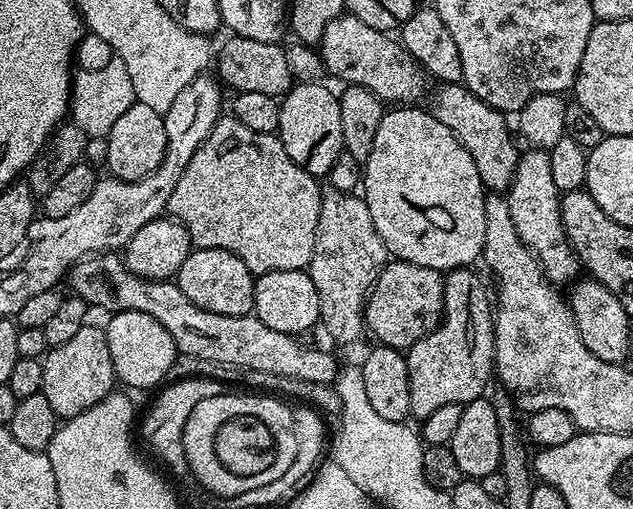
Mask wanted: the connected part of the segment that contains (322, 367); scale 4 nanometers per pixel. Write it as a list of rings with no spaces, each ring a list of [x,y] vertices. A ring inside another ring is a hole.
[[[102,252],[96,256],[87,256],[84,260],[69,269],[67,284],[70,284],[72,295],[81,297],[86,304],[94,309],[102,308],[105,314],[139,310],[139,314],[151,314],[167,334],[175,342],[178,353],[191,358],[207,358],[211,362],[230,364],[234,370],[248,370],[249,372],[266,372],[272,376],[286,376],[299,378],[307,386],[313,384],[332,385],[336,381],[339,363],[325,348],[308,348],[295,336],[288,336],[279,330],[271,330],[271,326],[263,326],[256,314],[247,316],[228,316],[227,314],[211,314],[211,310],[203,310],[183,294],[183,290],[172,279],[148,280],[135,274],[126,266],[124,259],[117,252]]]

